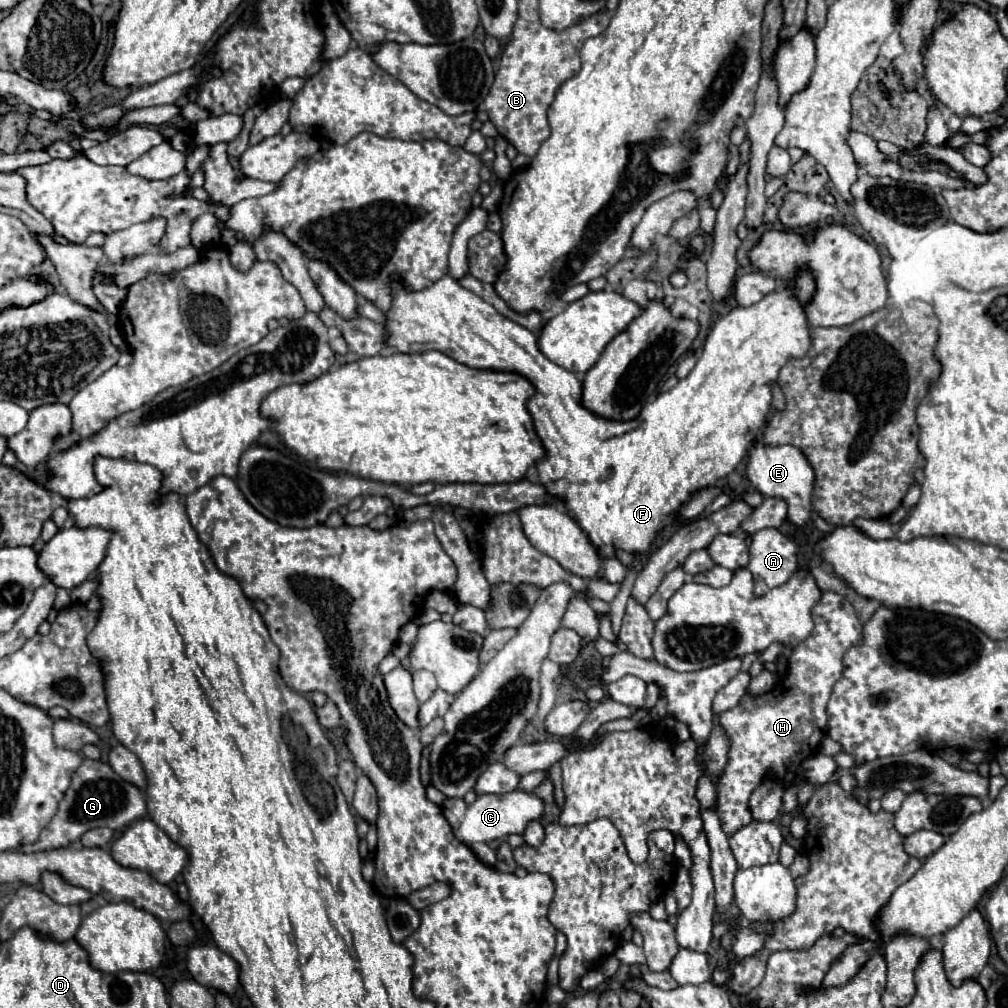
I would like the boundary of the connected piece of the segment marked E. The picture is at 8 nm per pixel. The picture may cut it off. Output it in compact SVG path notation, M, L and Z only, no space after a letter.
M756 443L750 451L748 461L748 479L764 497L780 497L788 503L786 521L798 527L808 525L812 513L812 487L814 487L814 471L804 457L804 453L794 445L770 447Z

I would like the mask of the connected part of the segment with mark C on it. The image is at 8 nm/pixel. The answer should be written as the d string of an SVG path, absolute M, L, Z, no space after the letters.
M516 789L512 793L504 795L478 795L478 799L468 807L466 817L462 825L454 831L456 839L470 845L478 841L492 841L492 839L502 839L504 835L522 835L526 825L530 821L538 821L544 815L544 801L536 793L526 793L522 789Z

